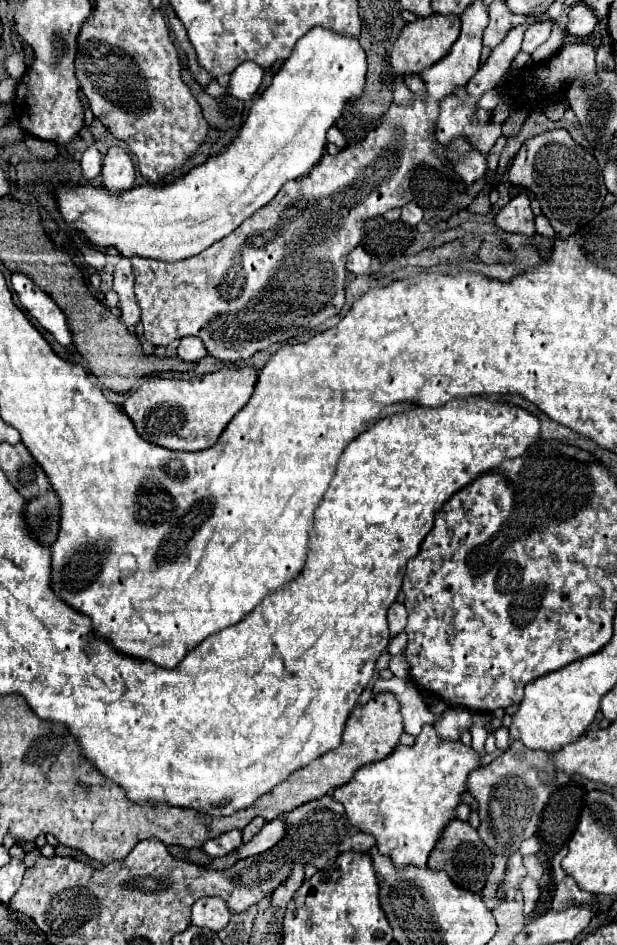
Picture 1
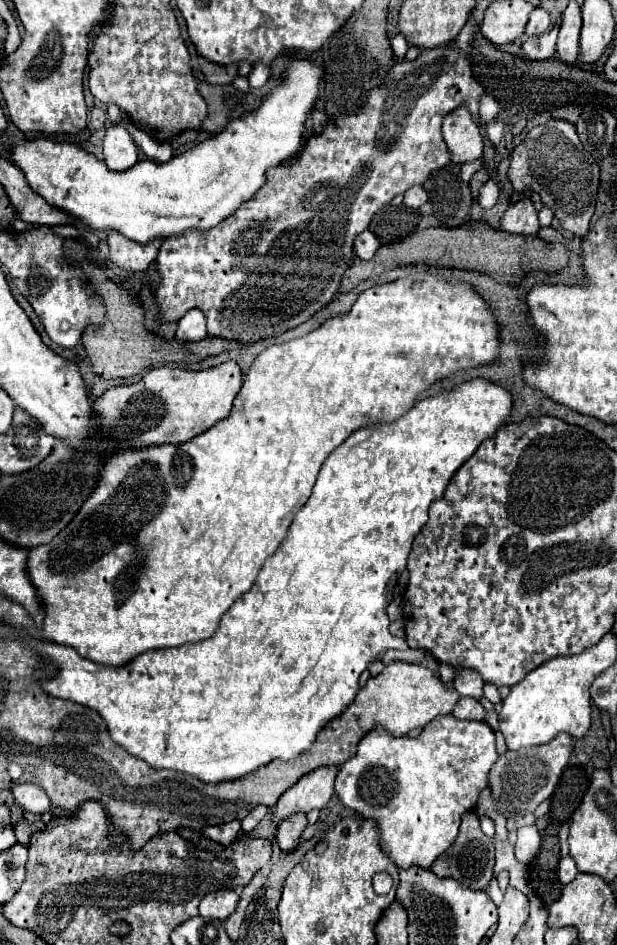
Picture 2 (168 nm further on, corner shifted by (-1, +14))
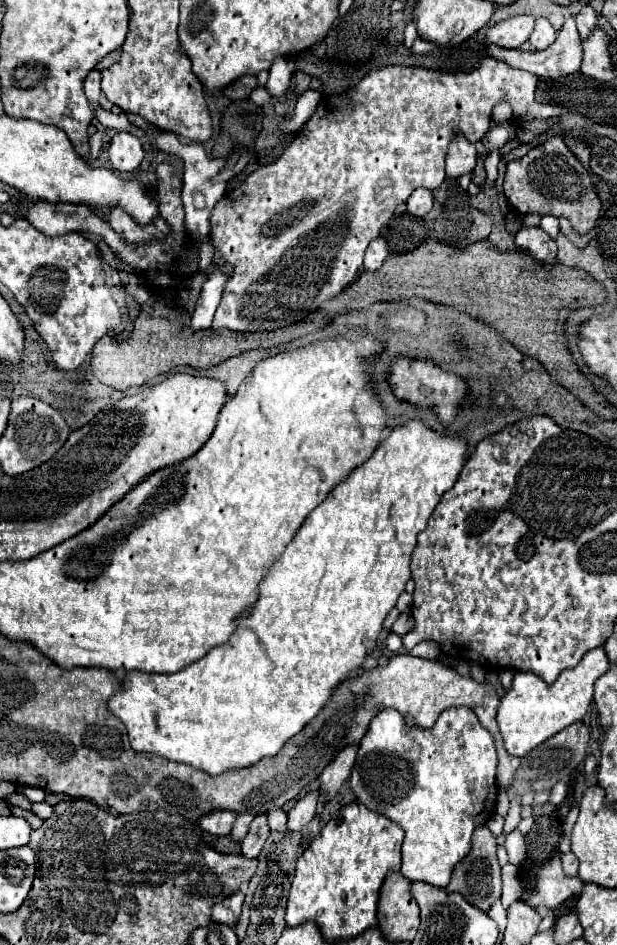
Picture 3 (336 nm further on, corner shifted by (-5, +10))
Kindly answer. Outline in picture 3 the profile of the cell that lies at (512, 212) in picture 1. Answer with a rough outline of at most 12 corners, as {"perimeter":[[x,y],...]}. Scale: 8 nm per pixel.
{"perimeter":[[521,228],[517,248],[535,262],[557,264],[555,240],[541,228]]}

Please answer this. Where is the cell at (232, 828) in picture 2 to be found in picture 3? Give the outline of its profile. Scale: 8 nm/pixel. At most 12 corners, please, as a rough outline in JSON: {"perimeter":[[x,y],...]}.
{"perimeter":[[213,810],[199,820],[215,836],[229,836],[235,814]]}

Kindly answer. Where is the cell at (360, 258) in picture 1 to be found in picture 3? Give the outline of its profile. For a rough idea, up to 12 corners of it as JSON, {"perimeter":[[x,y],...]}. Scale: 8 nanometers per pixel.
{"perimeter":[[373,240],[365,252],[365,270],[379,270],[387,258],[385,240]]}

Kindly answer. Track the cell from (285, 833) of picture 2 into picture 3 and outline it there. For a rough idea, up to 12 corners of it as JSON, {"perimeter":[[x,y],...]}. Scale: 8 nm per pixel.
{"perimeter":[[307,792],[287,812],[289,830],[311,822],[319,792]]}

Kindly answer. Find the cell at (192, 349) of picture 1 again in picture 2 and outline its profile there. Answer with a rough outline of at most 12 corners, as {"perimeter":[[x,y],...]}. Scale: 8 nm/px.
{"perimeter":[[189,310],[177,326],[179,342],[207,338],[205,316]]}

